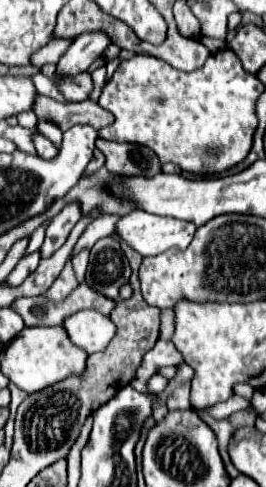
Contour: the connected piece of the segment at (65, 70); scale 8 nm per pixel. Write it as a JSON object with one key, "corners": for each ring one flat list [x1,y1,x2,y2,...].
{"corners":[[90,32,90,34,78,36,70,44,66,54,60,58,58,70,54,76,64,78,64,76,76,76,76,74,84,72,106,50,108,44,110,44,110,40,102,32]]}

